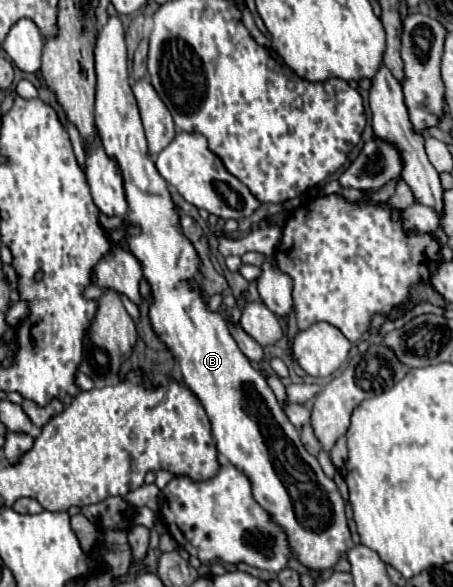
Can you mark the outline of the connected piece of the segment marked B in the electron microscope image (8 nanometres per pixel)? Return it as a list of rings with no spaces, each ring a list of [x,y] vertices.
[[[109,16],[107,24],[97,32],[95,36],[95,72],[97,72],[97,86],[95,86],[95,124],[99,130],[99,136],[103,140],[105,152],[119,162],[119,170],[125,182],[127,202],[129,202],[129,222],[141,226],[141,234],[129,238],[129,246],[133,256],[141,262],[143,276],[153,286],[153,298],[151,298],[151,322],[159,338],[167,344],[167,348],[173,352],[185,384],[197,394],[201,400],[209,422],[213,436],[217,440],[217,450],[221,456],[225,456],[235,468],[239,468],[253,486],[253,498],[257,504],[269,514],[269,518],[279,524],[289,540],[291,556],[297,558],[305,568],[309,570],[331,570],[341,554],[353,546],[351,532],[347,526],[345,516],[345,500],[339,494],[339,488],[331,478],[325,476],[315,456],[311,456],[297,434],[297,428],[289,422],[287,414],[283,412],[281,404],[277,402],[273,390],[265,382],[265,378],[251,366],[251,362],[243,356],[239,346],[235,344],[233,336],[229,334],[227,322],[219,312],[209,312],[207,304],[201,298],[201,288],[195,284],[195,278],[199,274],[199,256],[191,242],[181,234],[179,230],[179,214],[175,210],[175,204],[169,194],[167,182],[159,176],[149,152],[147,152],[147,140],[141,126],[139,110],[135,96],[129,86],[129,70],[127,70],[127,44],[125,44],[125,30],[119,16]]]

